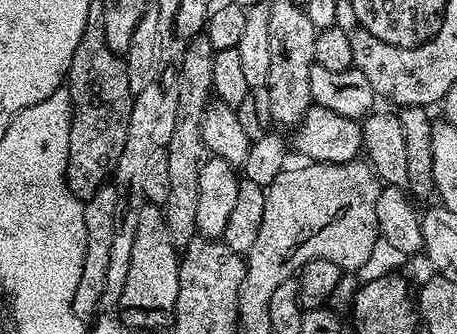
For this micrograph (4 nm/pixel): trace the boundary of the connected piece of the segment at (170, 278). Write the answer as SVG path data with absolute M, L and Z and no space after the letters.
M139 207L138 225L132 238L132 254L128 266L128 276L124 282L121 303L142 312L166 312L173 309L178 293L179 257L172 238L166 229L164 212L161 207Z

